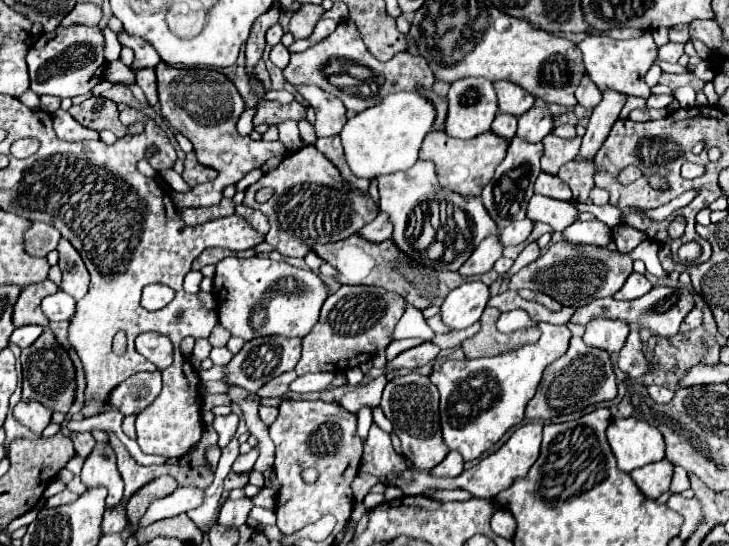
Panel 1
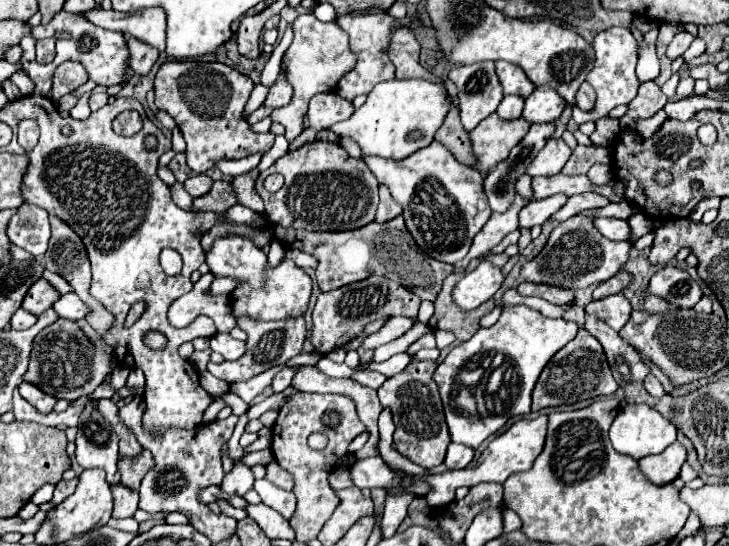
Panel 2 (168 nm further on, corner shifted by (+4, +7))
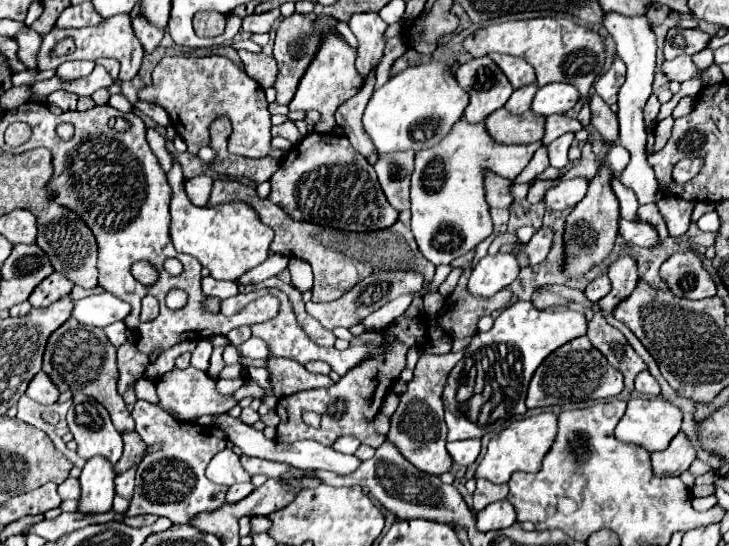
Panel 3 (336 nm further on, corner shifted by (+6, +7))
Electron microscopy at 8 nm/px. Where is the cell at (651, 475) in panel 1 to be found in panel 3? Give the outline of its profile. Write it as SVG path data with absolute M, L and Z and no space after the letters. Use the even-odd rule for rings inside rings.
M679 432L671 440L669 448L651 454L651 466L655 476L679 476L689 468L693 460L695 460L695 450L683 432Z

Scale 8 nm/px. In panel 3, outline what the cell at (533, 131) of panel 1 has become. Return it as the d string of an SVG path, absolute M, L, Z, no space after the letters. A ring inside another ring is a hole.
M547 84L541 86L531 102L531 110L539 116L565 114L579 102L579 92L571 84Z

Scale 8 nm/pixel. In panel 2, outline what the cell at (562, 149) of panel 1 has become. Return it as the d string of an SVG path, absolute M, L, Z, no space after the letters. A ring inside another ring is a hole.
M551 138L545 148L533 158L533 162L527 168L529 176L553 176L563 170L571 156L571 148L557 138Z

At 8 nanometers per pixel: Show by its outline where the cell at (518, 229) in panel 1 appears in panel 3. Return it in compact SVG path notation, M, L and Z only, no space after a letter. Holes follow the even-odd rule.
M573 178L573 180L563 180L559 182L555 188L551 188L543 202L547 206L547 210L565 210L565 208L573 208L587 192L589 182L585 178Z

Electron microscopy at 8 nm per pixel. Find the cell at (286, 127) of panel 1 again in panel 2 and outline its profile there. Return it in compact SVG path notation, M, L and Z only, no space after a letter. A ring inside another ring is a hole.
M311 12L297 16L293 22L293 44L283 56L283 64L287 66L287 80L293 86L295 94L289 106L277 108L271 118L285 126L287 142L293 142L303 132L303 118L307 114L307 104L315 94L321 92L335 92L339 80L351 72L357 64L357 56L349 48L349 36L335 24L335 22L321 22Z

